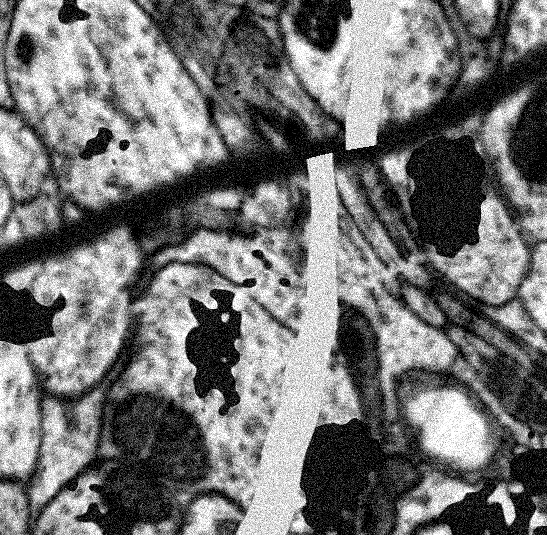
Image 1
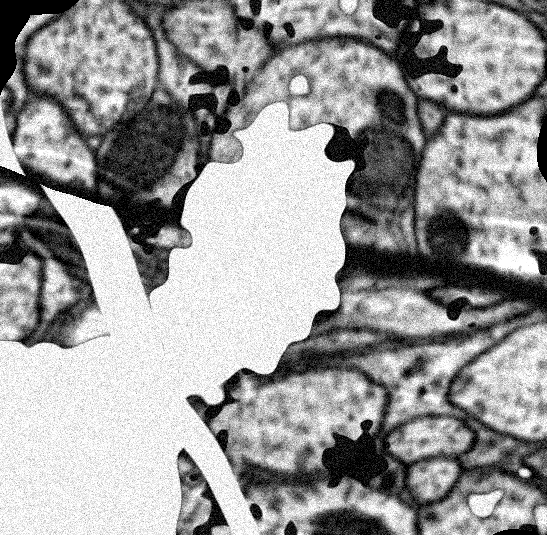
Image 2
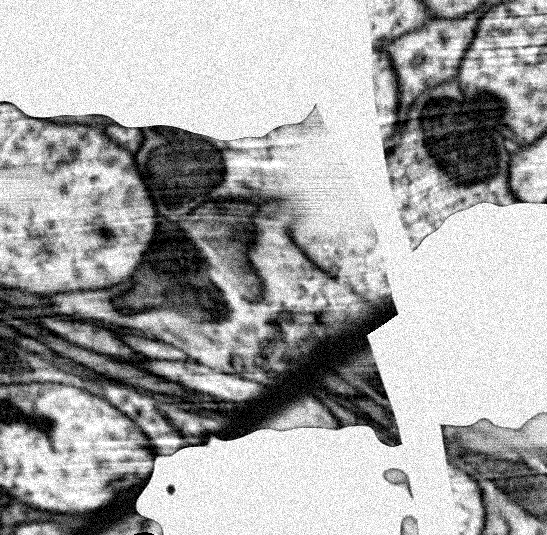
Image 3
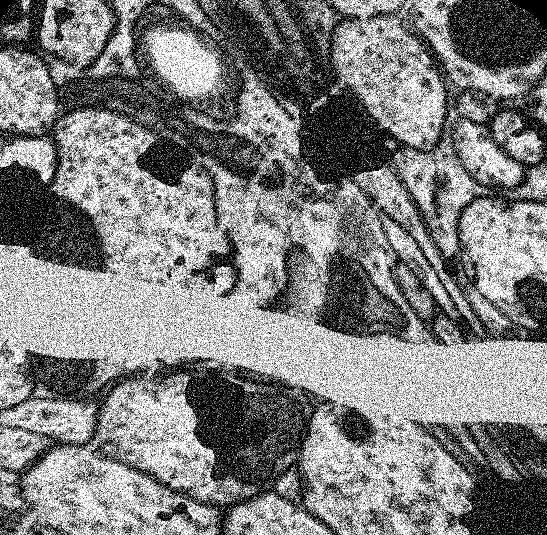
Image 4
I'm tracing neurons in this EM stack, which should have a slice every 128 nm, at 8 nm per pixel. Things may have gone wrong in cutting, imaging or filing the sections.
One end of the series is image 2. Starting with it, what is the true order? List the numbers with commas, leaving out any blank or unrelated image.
2, 4, 3, 1

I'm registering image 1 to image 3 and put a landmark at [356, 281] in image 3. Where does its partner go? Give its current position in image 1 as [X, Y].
[246, 302]

